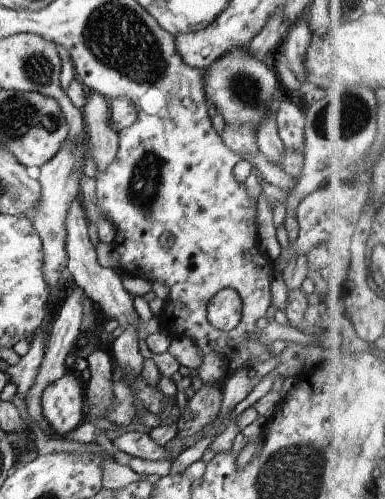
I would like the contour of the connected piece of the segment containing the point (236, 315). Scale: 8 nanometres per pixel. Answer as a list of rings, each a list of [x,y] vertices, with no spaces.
[[[221,289],[207,303],[208,321],[221,331],[230,331],[237,326],[242,315],[242,302],[236,290]]]

